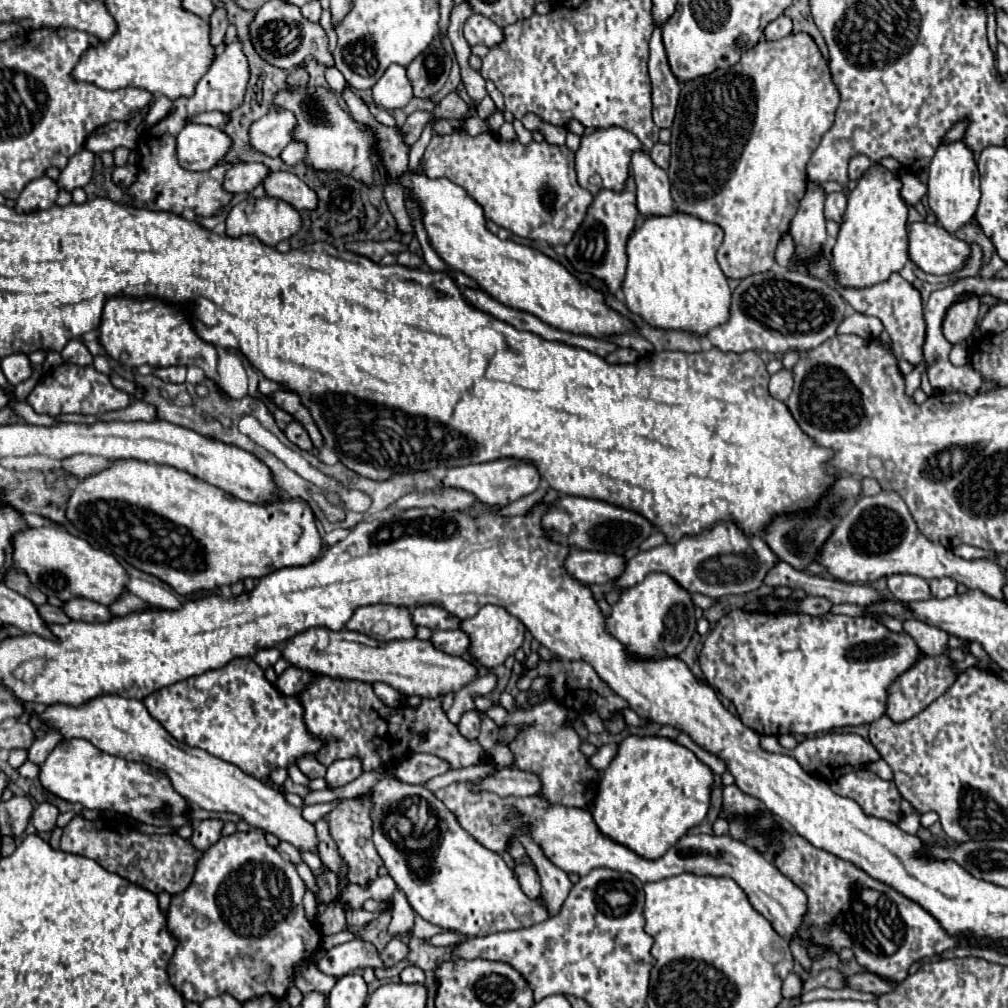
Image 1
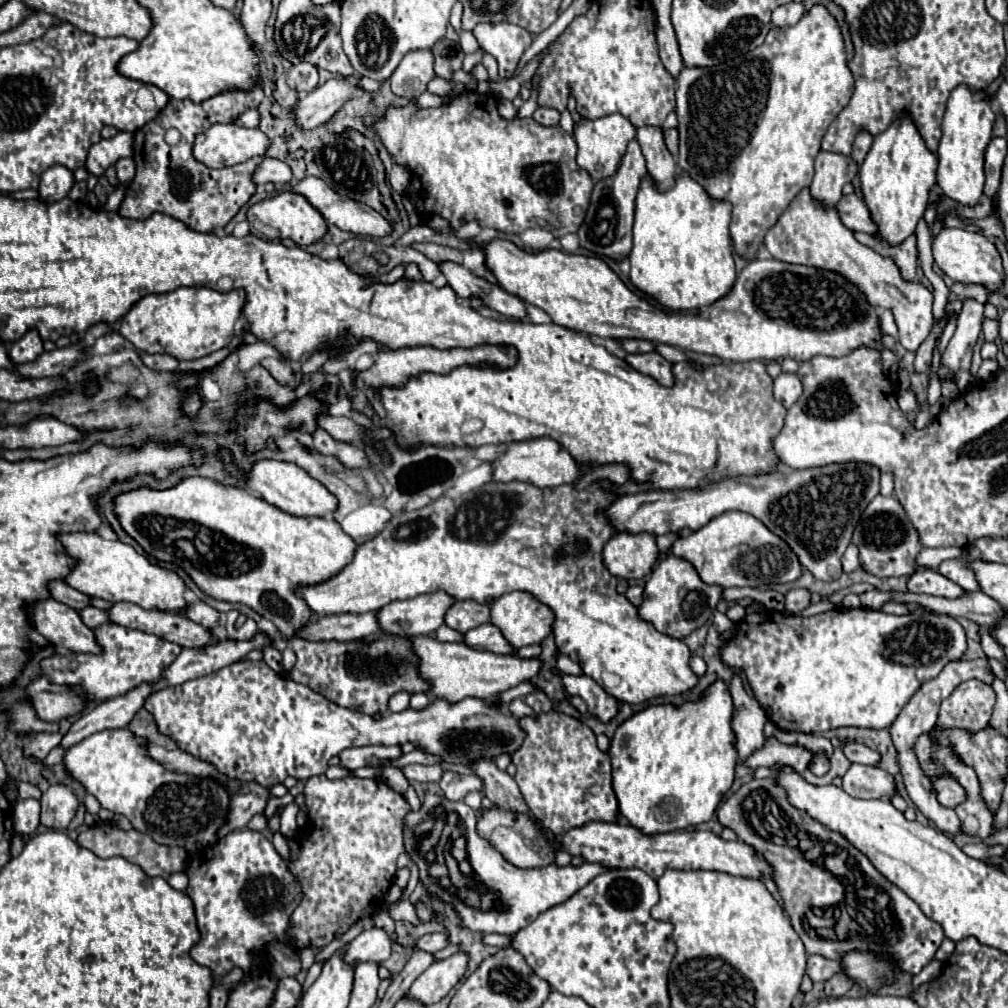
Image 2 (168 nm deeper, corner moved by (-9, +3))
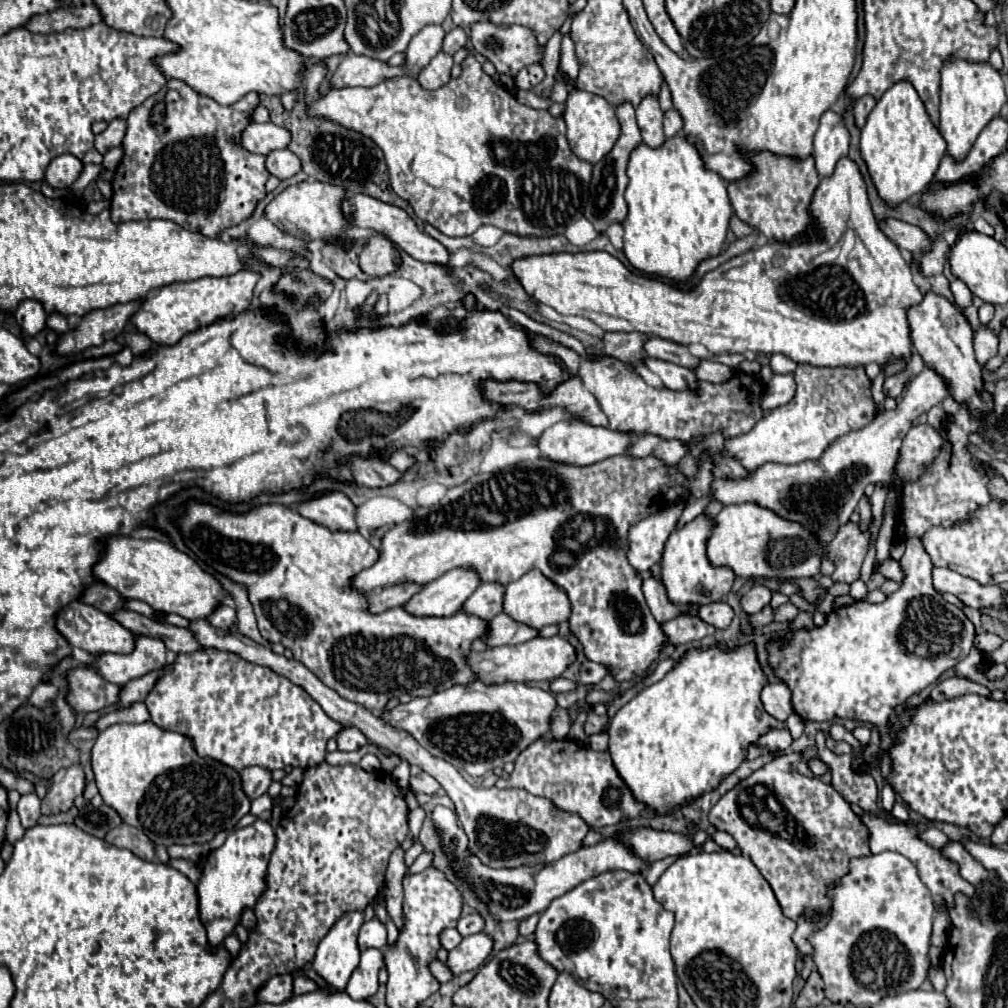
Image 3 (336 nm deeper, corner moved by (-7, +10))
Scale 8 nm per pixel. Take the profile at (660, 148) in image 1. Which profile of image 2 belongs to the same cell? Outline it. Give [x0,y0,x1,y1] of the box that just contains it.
[664,129,678,157]

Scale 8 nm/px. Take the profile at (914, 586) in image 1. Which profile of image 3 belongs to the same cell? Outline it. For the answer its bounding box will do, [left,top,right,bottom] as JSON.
[932,568,1002,608]

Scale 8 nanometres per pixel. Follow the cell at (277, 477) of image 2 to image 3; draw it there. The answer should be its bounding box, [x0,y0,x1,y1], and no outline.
[296,490,356,530]

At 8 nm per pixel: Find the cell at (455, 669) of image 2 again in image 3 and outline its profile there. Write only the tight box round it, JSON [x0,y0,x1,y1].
[466,638,574,684]

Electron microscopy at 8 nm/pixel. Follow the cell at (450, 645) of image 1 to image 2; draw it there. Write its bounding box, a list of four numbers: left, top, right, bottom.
[466,623,514,653]

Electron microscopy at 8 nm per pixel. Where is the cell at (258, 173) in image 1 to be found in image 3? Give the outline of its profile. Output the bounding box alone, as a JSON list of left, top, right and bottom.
[266,148,300,180]

